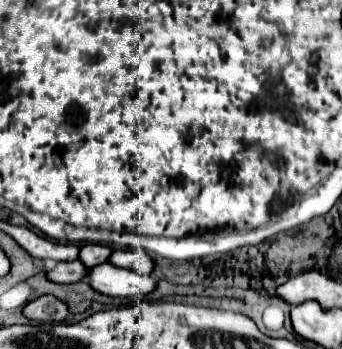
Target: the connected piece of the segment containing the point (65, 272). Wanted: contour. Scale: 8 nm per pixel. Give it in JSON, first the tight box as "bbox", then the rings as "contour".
{"bbox":[46,259,90,283],"contour":[[[76,259],[76,261],[58,263],[56,269],[48,271],[46,275],[48,275],[48,279],[54,281],[54,283],[78,283],[78,281],[84,281],[84,279],[86,279],[88,271],[90,271],[90,269]]]}

